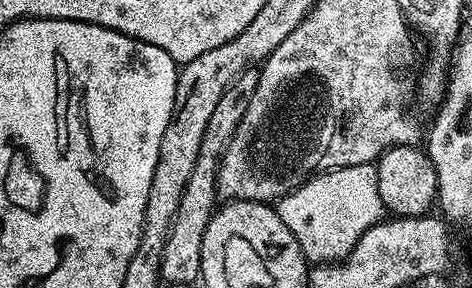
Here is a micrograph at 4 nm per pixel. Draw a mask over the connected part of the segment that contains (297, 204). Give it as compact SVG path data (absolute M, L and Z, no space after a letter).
M370 163L348 165L336 171L313 175L296 191L275 204L278 217L294 233L309 264L339 263L351 253L362 233L385 218L384 202L378 193L378 173Z

